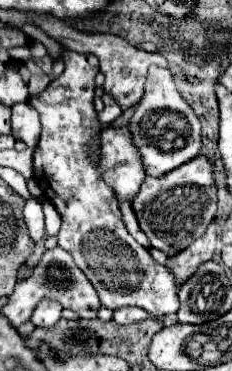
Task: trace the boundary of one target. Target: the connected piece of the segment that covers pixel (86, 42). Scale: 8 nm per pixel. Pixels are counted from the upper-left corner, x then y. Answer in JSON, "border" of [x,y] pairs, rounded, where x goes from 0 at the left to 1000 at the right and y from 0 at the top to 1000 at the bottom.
{"border":[[[142,51],[142,62],[168,67],[220,100],[237,100],[272,127],[289,127],[306,137],[341,137],[341,143],[418,148],[427,186],[453,202],[444,240],[470,256],[487,256],[496,272],[530,294],[573,288],[608,267],[608,240],[616,240],[625,208],[634,208],[634,186],[651,175],[728,181],[728,170],[720,170],[720,159],[703,148],[685,148],[685,143],[634,143],[616,132],[591,132],[591,127],[556,121],[539,105],[522,105],[513,94],[487,94],[487,89],[358,89],[358,84],[332,84],[332,78],[297,73],[297,67],[280,67],[263,51]]]}

